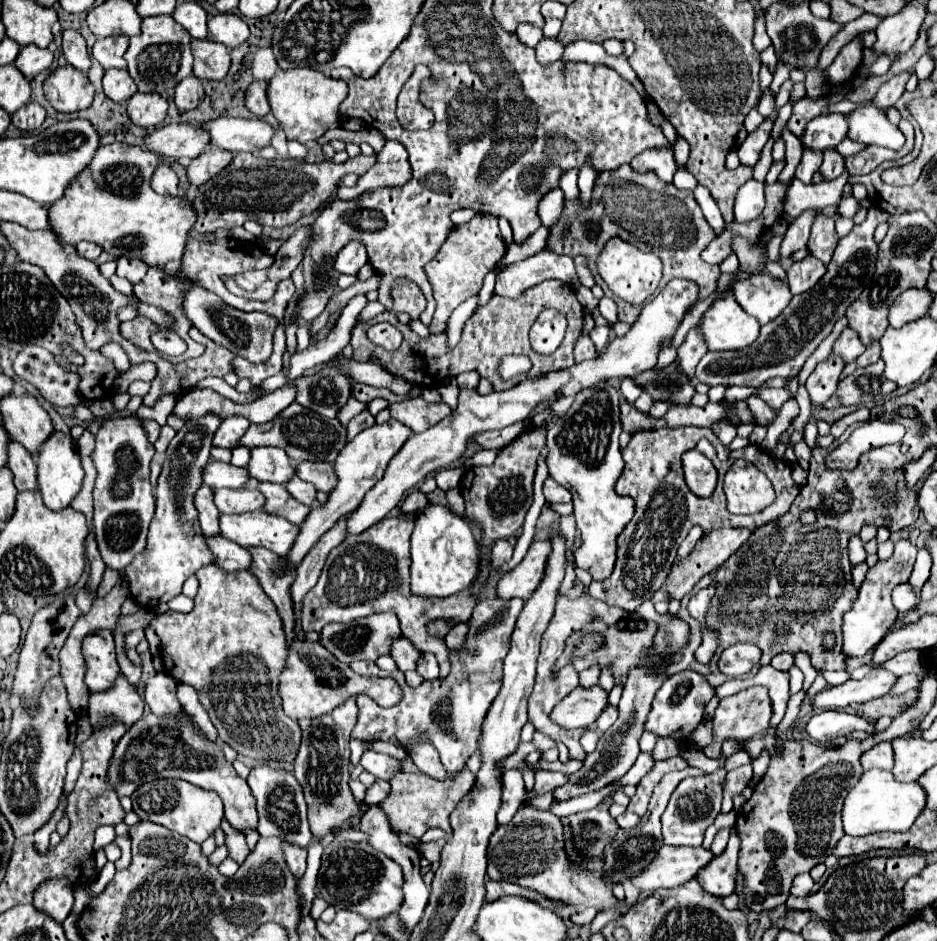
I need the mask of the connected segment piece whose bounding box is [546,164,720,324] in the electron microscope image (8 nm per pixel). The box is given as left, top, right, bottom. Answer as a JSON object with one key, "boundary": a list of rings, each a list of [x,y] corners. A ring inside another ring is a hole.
{"boundary":[[[626,164],[612,172],[604,172],[596,178],[592,202],[588,208],[582,206],[580,198],[576,198],[572,204],[564,206],[560,222],[550,228],[546,248],[550,252],[566,254],[572,258],[586,256],[588,268],[596,278],[596,284],[600,284],[604,294],[618,304],[618,320],[632,324],[640,314],[640,306],[616,298],[597,273],[598,254],[604,248],[604,244],[614,236],[630,244],[636,244],[644,252],[656,254],[664,264],[662,284],[670,282],[674,276],[688,278],[700,286],[700,300],[716,290],[720,268],[710,266],[700,258],[700,252],[710,244],[710,240],[716,238],[716,234],[708,226],[708,222],[704,222],[702,210],[690,190],[676,190],[674,184],[662,184],[654,174],[638,174],[630,164]],[[564,226],[570,226],[570,232],[566,236]]]}

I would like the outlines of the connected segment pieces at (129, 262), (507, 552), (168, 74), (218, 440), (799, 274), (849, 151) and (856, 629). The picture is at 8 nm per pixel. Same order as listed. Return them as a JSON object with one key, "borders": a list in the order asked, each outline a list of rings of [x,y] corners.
{"borders":[[[[118,258],[118,270],[116,274],[120,278],[126,278],[130,280],[132,284],[140,282],[146,274],[148,266],[144,266],[144,262],[140,262],[140,258]]],[[[498,540],[490,552],[492,570],[498,570],[504,562],[508,562],[512,558],[512,550],[514,550],[514,546],[508,540]]],[[[150,16],[142,18],[142,34],[130,38],[130,46],[124,54],[128,62],[128,72],[136,82],[140,92],[156,92],[164,94],[172,90],[180,80],[192,74],[192,52],[190,52],[190,36],[182,26],[174,22],[172,16]]],[[[228,416],[214,434],[214,446],[232,448],[248,430],[250,422],[244,416]]],[[[806,256],[804,260],[792,262],[788,266],[788,286],[792,294],[802,294],[806,290],[810,290],[826,272],[826,266],[814,258],[814,256]]],[[[846,138],[846,140],[844,140],[844,142],[840,142],[840,146],[836,146],[834,150],[836,150],[836,152],[840,152],[840,156],[844,156],[844,158],[846,158],[846,156],[858,154],[858,152],[860,152],[860,150],[864,150],[864,148],[866,148],[864,144],[858,144],[858,142],[854,142],[854,140],[848,140],[848,138]]],[[[898,540],[894,556],[886,562],[880,560],[874,568],[868,570],[866,580],[862,582],[862,586],[858,590],[858,598],[856,598],[852,610],[848,610],[842,618],[842,652],[844,652],[844,656],[848,656],[848,658],[858,656],[860,658],[860,656],[868,654],[888,634],[888,630],[896,624],[898,612],[892,604],[890,592],[894,586],[908,582],[914,560],[916,560],[916,552],[918,552],[918,548],[912,542]]]]}

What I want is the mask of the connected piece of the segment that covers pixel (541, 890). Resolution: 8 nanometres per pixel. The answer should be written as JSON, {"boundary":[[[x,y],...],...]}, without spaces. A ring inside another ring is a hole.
{"boundary":[[[522,806],[508,826],[500,826],[496,830],[496,834],[490,838],[490,844],[488,844],[488,876],[492,880],[506,880],[506,882],[536,890],[538,894],[542,894],[542,896],[546,896],[550,900],[562,900],[566,904],[574,905],[577,911],[582,911],[590,906],[596,910],[614,908],[620,914],[626,914],[632,908],[632,904],[628,904],[626,900],[616,900],[612,890],[608,886],[604,886],[602,878],[596,878],[586,870],[576,870],[568,862],[568,856],[564,852],[562,822],[560,822],[560,818],[556,818],[548,810],[542,812],[542,810],[534,810],[530,806]]]}

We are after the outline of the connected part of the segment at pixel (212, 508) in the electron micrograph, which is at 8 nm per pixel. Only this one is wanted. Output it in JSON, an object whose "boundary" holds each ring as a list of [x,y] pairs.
{"boundary":[[[202,484],[200,490],[196,492],[196,510],[198,510],[198,522],[200,522],[200,528],[206,536],[214,536],[218,534],[218,510],[216,510],[216,504],[212,500],[212,490]]]}

